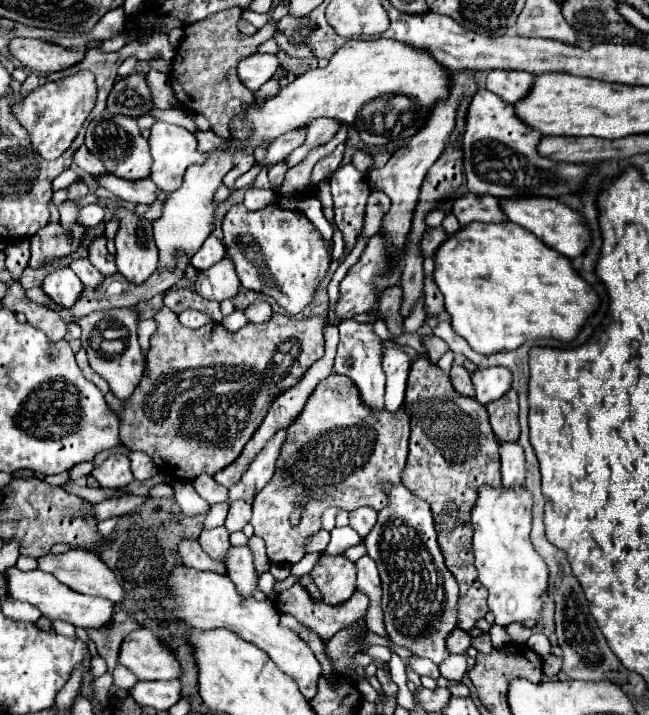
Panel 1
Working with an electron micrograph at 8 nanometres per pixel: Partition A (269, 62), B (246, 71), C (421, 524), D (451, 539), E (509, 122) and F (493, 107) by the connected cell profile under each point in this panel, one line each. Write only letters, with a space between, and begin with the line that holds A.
A B
C
D
E F

